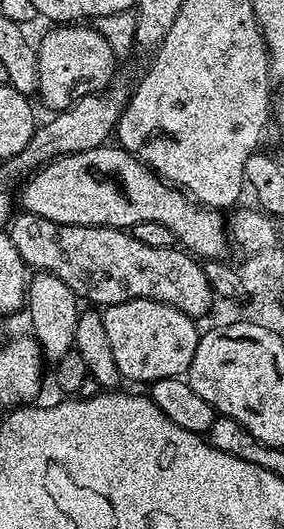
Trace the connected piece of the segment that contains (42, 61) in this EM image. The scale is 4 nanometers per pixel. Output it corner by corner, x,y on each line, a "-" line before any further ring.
57,26
42,38
37,48
37,92
49,110
70,108
74,100
101,94
110,87
118,57
93,26

